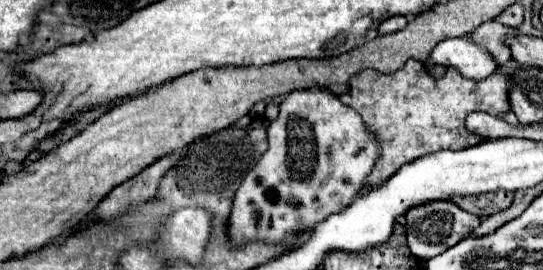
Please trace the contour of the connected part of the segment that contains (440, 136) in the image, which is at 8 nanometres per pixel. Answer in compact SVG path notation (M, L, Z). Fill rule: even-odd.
M408 59L400 71L390 75L366 69L350 79L350 93L340 95L340 101L358 111L364 123L378 135L382 143L382 155L376 161L372 173L366 179L366 187L384 183L396 169L428 153L442 149L466 149L482 139L470 135L464 127L464 119L472 111L486 111L502 117L508 107L508 77L494 73L488 79L470 81L458 71L448 69L442 79L432 79L424 65L416 59Z

